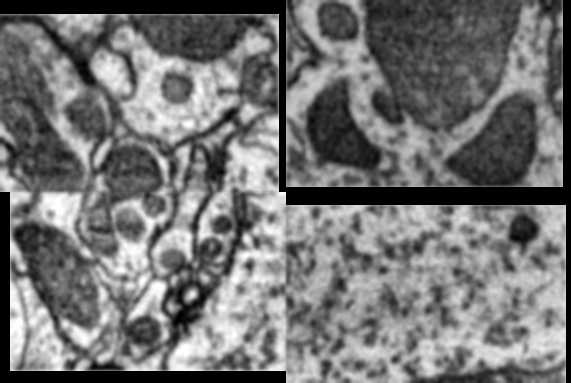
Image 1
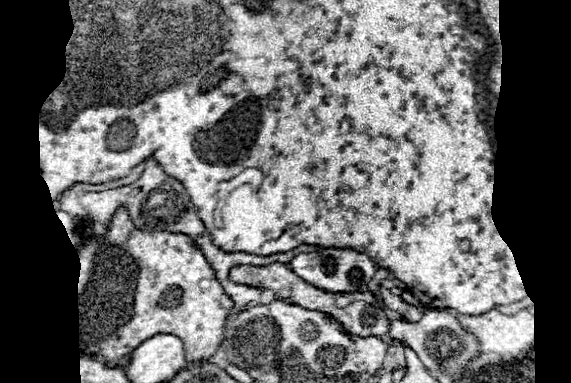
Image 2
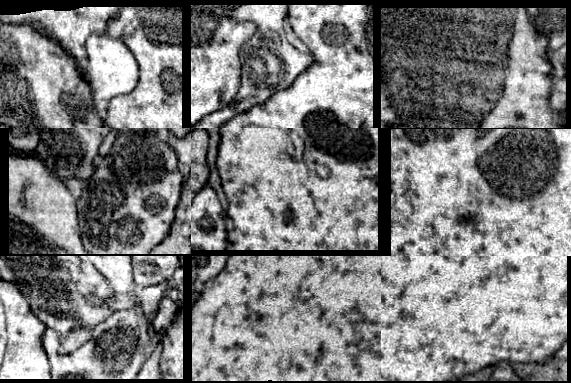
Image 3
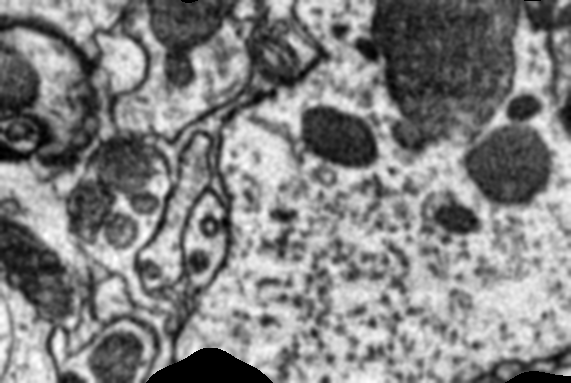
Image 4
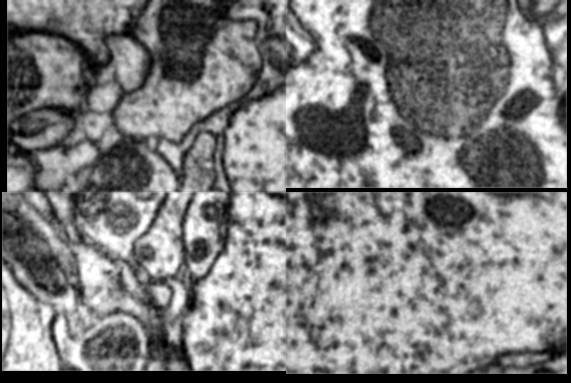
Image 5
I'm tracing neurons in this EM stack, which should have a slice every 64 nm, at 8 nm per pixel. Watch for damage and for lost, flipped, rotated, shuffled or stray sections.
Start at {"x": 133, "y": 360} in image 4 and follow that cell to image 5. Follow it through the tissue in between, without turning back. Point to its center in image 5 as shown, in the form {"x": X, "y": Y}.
{"x": 111, "y": 356}

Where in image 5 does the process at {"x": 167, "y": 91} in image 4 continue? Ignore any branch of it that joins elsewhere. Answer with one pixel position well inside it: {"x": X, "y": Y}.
{"x": 201, "y": 62}

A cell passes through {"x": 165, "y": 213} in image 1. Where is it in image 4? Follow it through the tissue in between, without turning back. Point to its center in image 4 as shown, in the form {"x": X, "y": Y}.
{"x": 119, "y": 206}

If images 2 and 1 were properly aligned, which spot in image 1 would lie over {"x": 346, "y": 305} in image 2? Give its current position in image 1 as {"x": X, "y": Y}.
{"x": 180, "y": 238}

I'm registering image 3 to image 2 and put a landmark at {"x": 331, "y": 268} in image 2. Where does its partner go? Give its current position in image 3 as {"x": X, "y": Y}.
{"x": 204, "y": 230}

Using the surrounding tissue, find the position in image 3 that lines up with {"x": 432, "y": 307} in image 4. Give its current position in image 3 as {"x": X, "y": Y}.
{"x": 427, "y": 305}

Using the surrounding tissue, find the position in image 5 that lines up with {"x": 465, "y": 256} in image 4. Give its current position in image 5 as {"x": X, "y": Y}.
{"x": 461, "y": 246}

